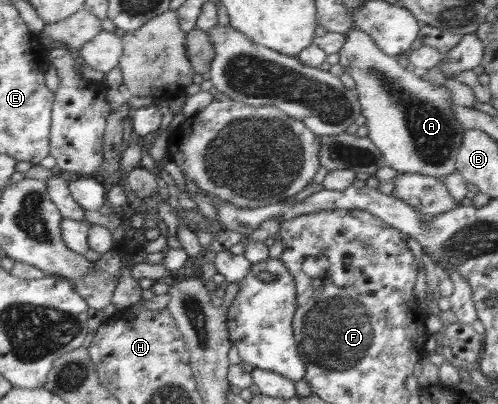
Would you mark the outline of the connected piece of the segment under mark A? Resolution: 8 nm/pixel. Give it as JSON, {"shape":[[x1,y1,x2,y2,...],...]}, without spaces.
{"shape":[[350,28,346,42,340,48,338,55,339,64,356,83,354,89,356,89,362,107,361,113,366,117,367,136,376,145,377,151,382,152,388,166,398,172,420,173,435,178,441,178,457,171,456,158,464,129,452,113,450,89,446,89,442,84,438,87,438,78,436,82,425,81,414,74,413,68,402,67,397,57,382,52,372,37,358,28]]}

